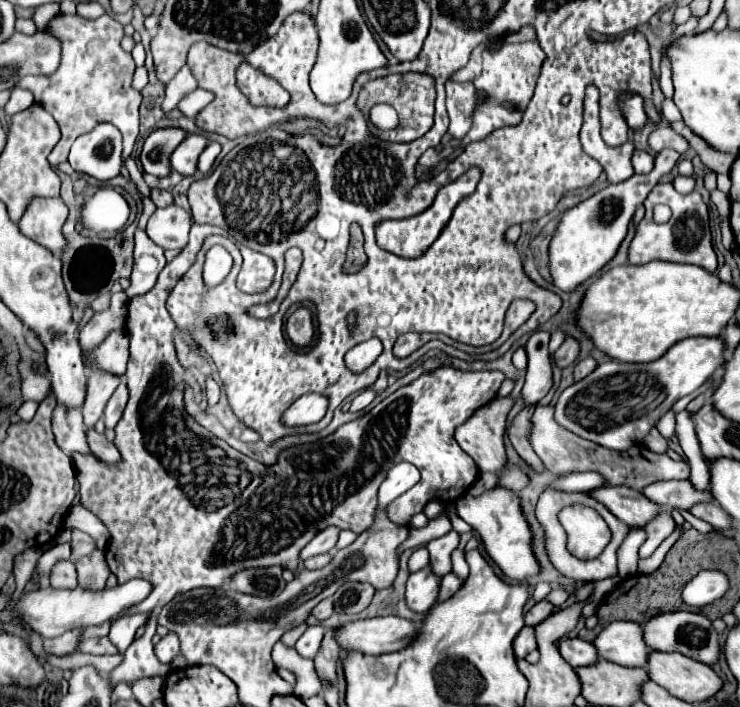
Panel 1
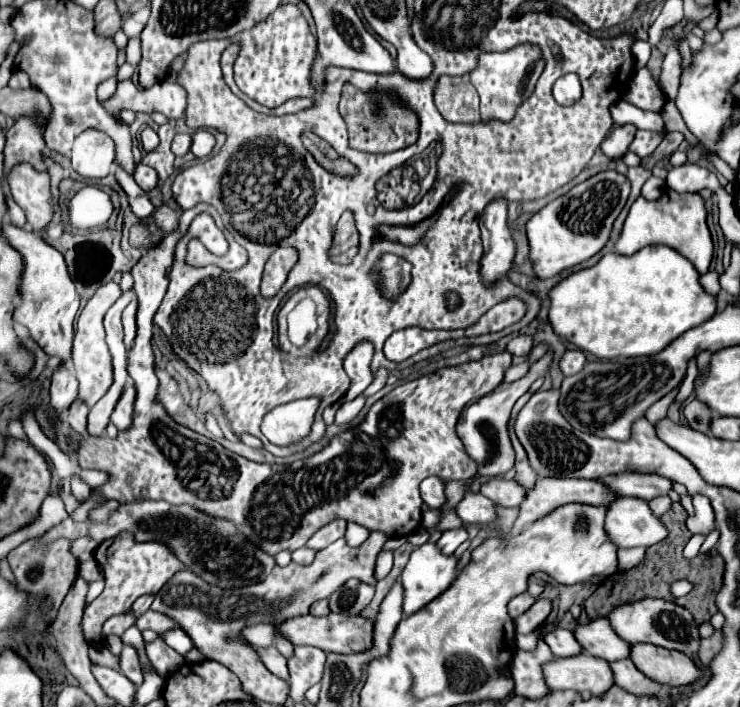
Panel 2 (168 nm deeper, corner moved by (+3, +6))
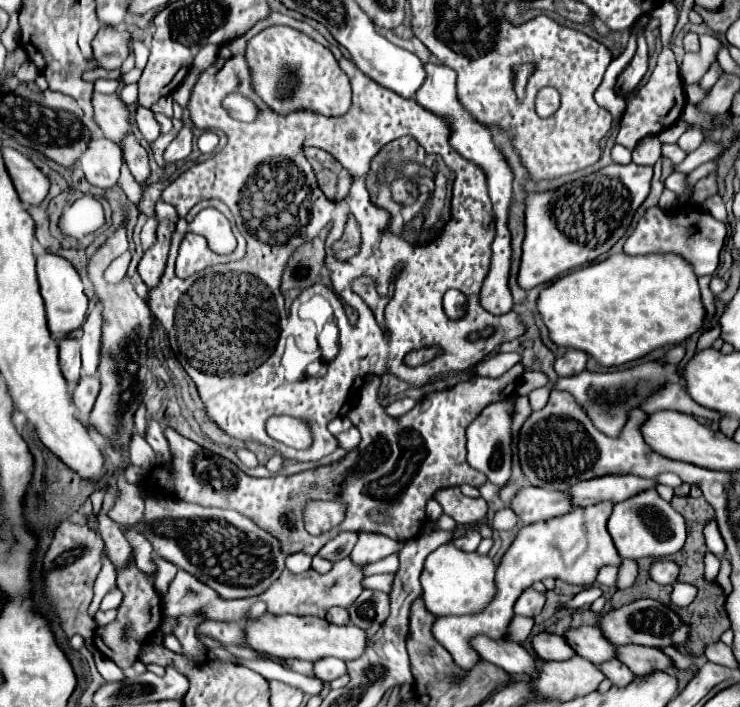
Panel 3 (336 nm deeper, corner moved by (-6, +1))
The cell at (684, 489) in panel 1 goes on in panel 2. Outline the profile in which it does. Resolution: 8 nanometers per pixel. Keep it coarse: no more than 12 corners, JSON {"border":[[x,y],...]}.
{"border":[[621,473],[603,483],[621,497],[651,501],[673,483],[653,473]]}

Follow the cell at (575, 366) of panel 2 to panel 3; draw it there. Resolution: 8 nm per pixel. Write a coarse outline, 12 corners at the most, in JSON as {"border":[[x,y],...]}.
{"border":[[566,350],[554,362],[558,376],[574,376],[586,368],[588,356]]}

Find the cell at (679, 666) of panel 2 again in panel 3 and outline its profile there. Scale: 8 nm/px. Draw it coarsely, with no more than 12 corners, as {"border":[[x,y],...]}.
{"border":[[626,644],[616,656],[638,676],[668,670],[658,648]]}

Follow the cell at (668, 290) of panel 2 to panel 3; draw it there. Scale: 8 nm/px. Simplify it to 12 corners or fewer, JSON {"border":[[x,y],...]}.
{"border":[[612,254],[540,290],[556,346],[606,368],[704,318],[674,254]]}

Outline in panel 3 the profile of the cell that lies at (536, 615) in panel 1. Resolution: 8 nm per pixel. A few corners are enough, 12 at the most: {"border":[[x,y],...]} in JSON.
{"border":[[526,588],[516,600],[514,612],[538,616],[544,594]]}

